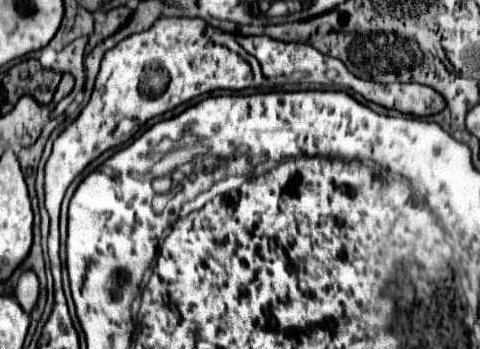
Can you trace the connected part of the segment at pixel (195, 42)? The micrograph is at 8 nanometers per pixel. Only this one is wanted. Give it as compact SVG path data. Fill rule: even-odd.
M162 17L150 29L142 33L134 33L122 39L116 47L112 47L112 51L106 51L88 105L82 109L76 121L70 123L54 141L52 155L44 169L44 195L46 195L44 205L50 215L50 235L48 235L50 265L60 267L58 215L60 215L60 203L64 199L64 193L88 163L100 157L106 149L114 147L112 133L122 119L128 117L146 123L148 119L162 115L214 89L240 91L246 87L278 87L286 83L342 85L354 89L366 101L372 101L386 109L396 109L400 113L416 115L416 117L436 115L446 107L446 99L432 87L412 85L412 83L378 85L374 81L362 81L354 77L342 61L322 55L312 45L285 43L266 35L244 37L244 35L225 33L208 25L200 17L192 17L192 19ZM236 45L242 49L234 51L232 47Z

